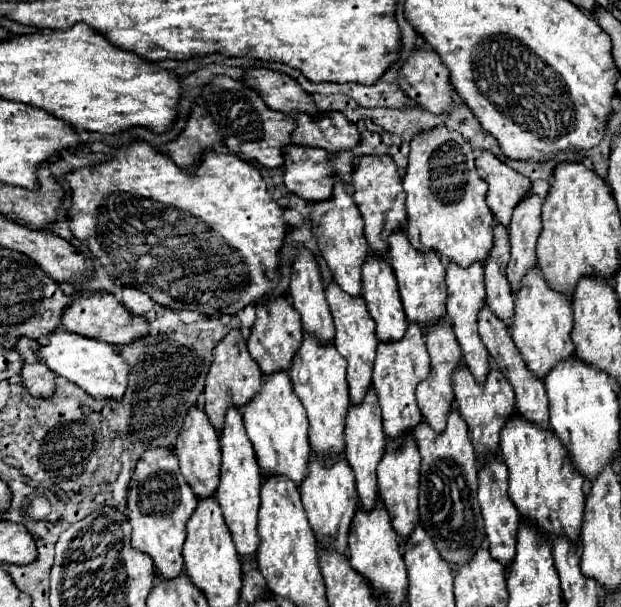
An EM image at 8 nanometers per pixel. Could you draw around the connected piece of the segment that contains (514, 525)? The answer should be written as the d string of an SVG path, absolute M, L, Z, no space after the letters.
M500 456L488 458L486 464L482 464L482 470L478 474L478 482L480 482L478 502L482 508L486 538L490 542L490 554L492 554L492 558L500 560L500 564L504 564L508 570L514 556L516 556L516 534L518 534L518 526L520 526L520 512L516 510L516 506L508 498L508 468Z

